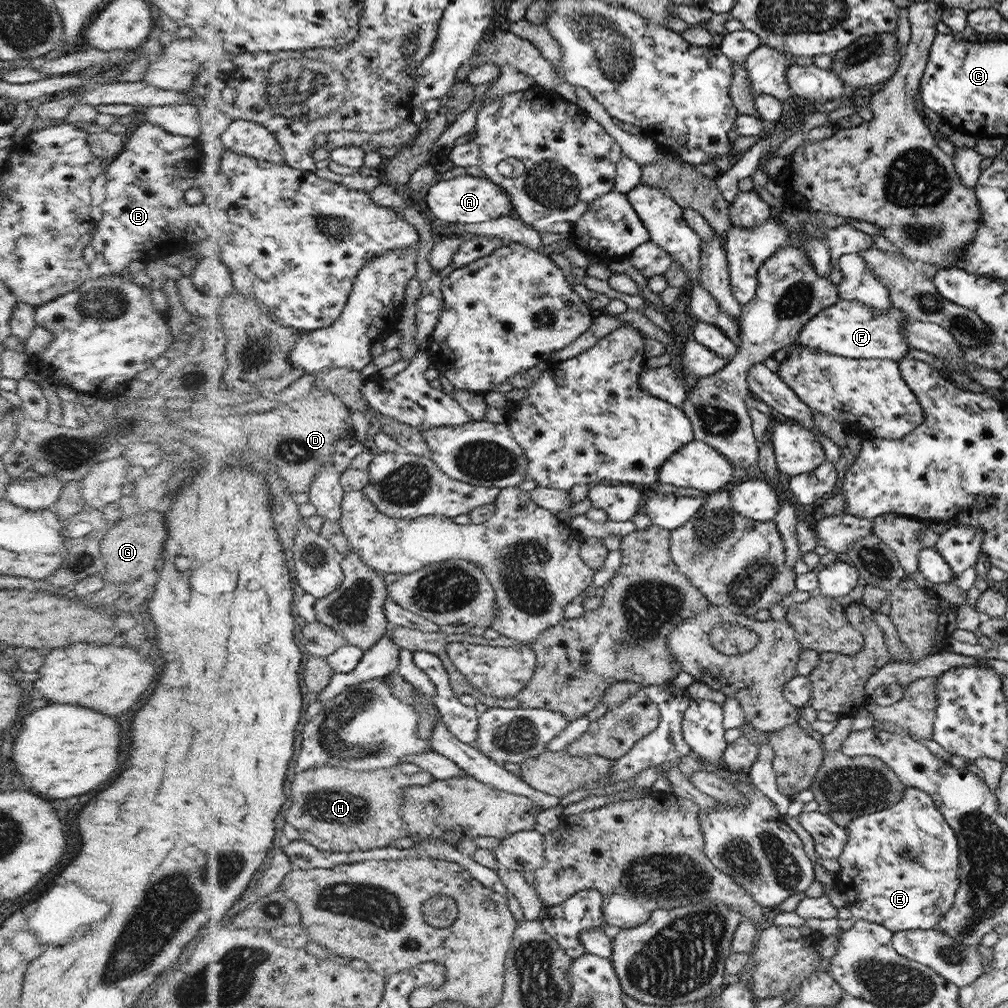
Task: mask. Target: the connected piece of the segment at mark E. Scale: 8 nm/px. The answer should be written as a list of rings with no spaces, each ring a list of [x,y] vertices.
[[[906,787],[906,792],[900,802],[896,802],[895,805],[889,806],[887,809],[855,818],[855,820],[847,826],[847,835],[848,840],[838,858],[841,867],[838,872],[840,874],[840,879],[837,883],[842,886],[842,891],[848,895],[846,907],[850,909],[853,916],[857,920],[882,923],[884,927],[890,928],[892,932],[937,929],[946,916],[947,910],[950,910],[951,906],[955,904],[955,896],[959,890],[962,868],[959,863],[959,837],[955,833],[955,829],[947,822],[947,819],[943,817],[935,800],[922,790]]]

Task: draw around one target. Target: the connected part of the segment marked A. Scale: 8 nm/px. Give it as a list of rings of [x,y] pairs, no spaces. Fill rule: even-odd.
[[[470,175],[436,183],[427,195],[427,204],[437,221],[446,224],[480,224],[514,213],[511,199],[501,186],[486,177],[474,178]]]

